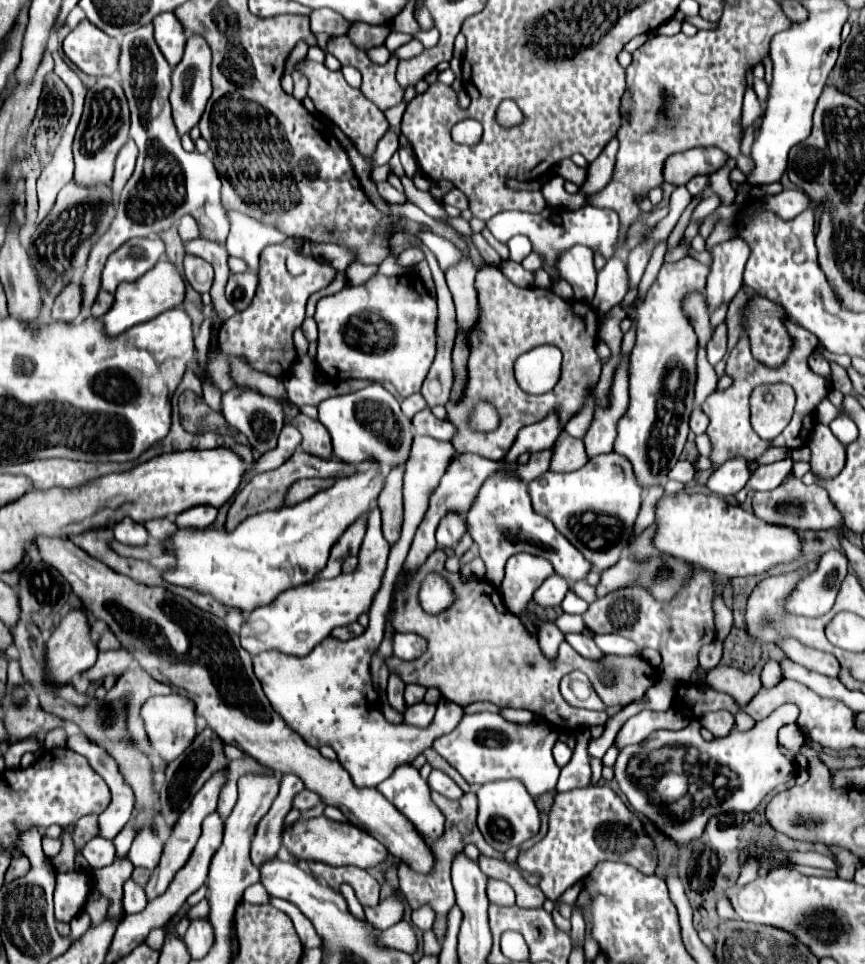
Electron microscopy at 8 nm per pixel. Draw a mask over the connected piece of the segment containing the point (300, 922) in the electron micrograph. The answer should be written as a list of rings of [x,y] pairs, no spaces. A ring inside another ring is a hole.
[[[272,898],[270,904],[290,916],[290,920],[294,922],[294,928],[296,928],[304,948],[318,948],[318,946],[322,946],[322,940],[320,940],[320,936],[316,936],[316,930],[312,928],[312,922],[296,906],[292,906],[290,902],[280,900],[280,898]]]

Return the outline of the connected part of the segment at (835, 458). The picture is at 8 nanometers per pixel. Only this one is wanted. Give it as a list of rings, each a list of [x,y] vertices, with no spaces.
[[[818,424],[808,438],[808,448],[812,450],[812,472],[820,480],[836,478],[846,464],[846,448],[834,438],[828,426]]]

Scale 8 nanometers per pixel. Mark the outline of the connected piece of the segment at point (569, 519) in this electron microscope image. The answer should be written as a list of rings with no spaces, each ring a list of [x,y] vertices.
[[[616,452],[598,454],[574,472],[544,472],[528,484],[534,512],[548,518],[594,568],[606,570],[620,558],[622,548],[630,544],[632,526],[642,504],[642,490],[632,476],[632,466]]]

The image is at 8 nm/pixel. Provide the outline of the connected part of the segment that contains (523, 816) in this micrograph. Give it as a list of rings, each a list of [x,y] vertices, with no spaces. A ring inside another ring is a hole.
[[[518,780],[488,782],[478,788],[478,828],[484,840],[498,852],[506,852],[512,846],[520,846],[524,840],[532,838],[540,830],[538,808],[532,796]]]

